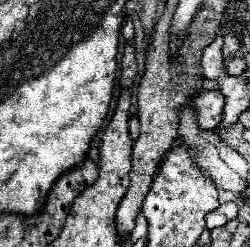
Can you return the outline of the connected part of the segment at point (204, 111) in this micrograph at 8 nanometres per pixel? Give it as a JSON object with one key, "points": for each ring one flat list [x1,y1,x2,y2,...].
{"points":[[202,91,194,99,196,107,196,121,202,125,202,129,216,129,220,119,222,119,222,109,224,109,224,97,220,91]]}

